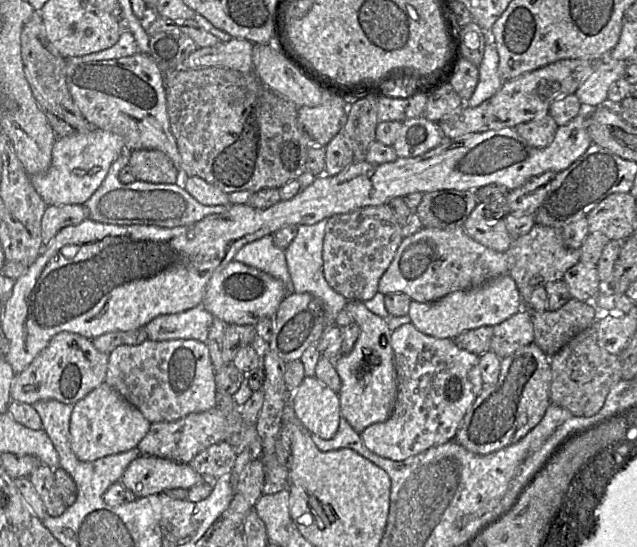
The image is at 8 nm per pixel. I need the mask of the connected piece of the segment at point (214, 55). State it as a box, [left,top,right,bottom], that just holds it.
[181,38,253,72]

